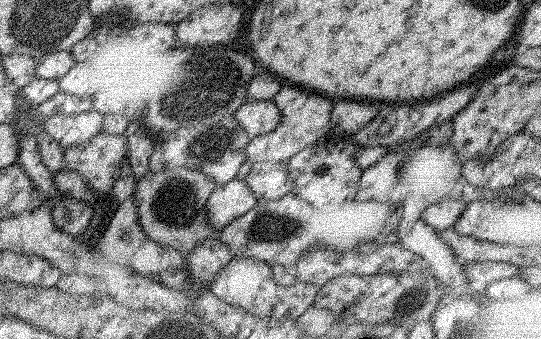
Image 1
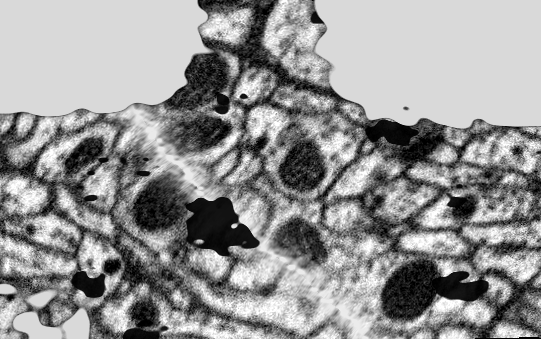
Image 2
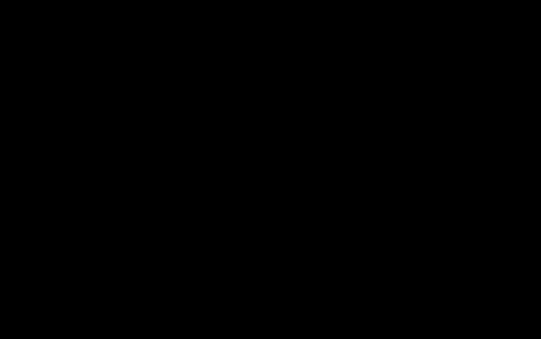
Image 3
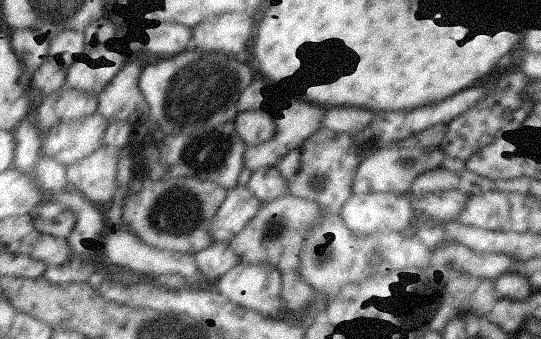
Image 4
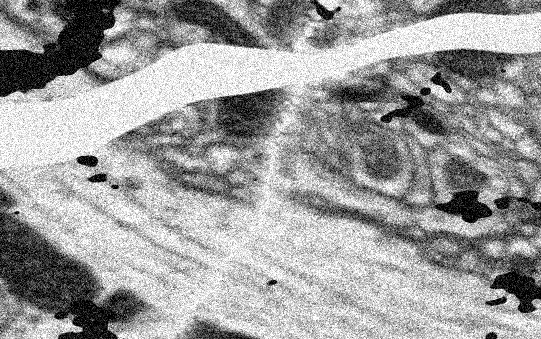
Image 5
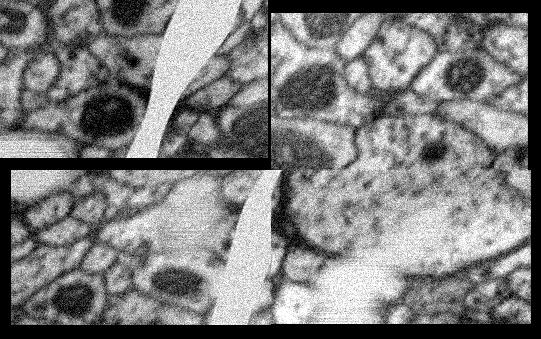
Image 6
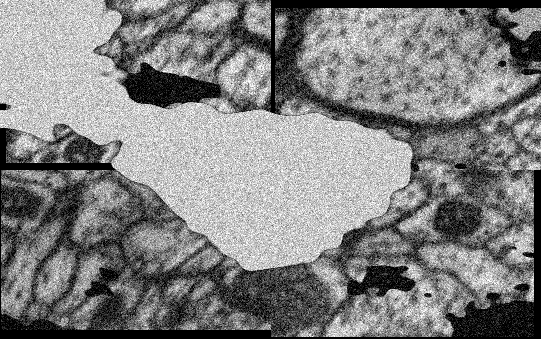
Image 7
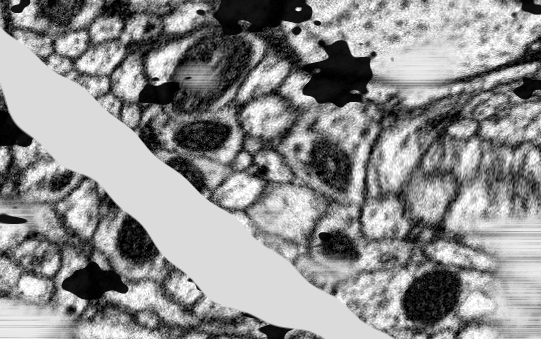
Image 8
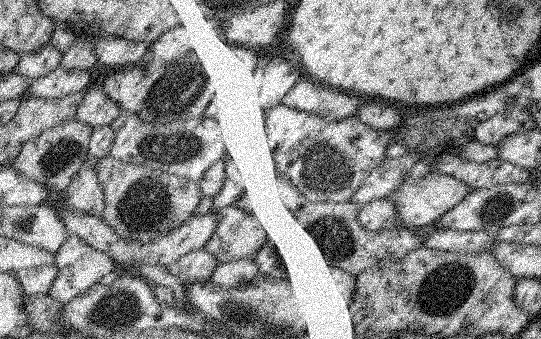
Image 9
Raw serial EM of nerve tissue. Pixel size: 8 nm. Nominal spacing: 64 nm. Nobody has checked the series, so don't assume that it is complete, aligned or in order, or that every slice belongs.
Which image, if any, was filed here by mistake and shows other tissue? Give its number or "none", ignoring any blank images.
5

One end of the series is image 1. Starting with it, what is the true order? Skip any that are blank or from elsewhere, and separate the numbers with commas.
1, 4, 8, 2, 9, 6, 7

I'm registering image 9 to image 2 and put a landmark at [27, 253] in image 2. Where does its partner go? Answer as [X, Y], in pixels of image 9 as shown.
[8, 247]

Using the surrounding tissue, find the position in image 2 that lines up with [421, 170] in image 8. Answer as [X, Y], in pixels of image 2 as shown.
[399, 183]

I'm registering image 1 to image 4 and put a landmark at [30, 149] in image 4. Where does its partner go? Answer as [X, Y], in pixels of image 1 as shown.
[31, 142]

